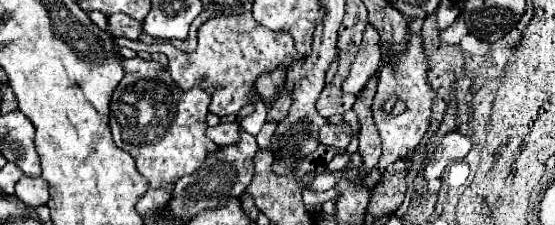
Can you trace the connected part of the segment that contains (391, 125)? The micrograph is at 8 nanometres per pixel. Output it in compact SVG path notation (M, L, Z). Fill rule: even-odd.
M410 33L410 43L406 53L396 55L396 65L386 65L380 73L380 81L378 81L378 91L372 103L372 117L376 123L376 129L380 133L382 139L382 153L398 153L398 159L406 159L412 157L414 147L420 143L420 139L424 137L424 133L428 131L430 125L430 107L434 103L436 93L432 91L432 87L426 81L426 71L428 71L428 63L426 63L426 55L422 53L422 37L420 35L412 35ZM390 97L398 97L400 101L408 103L406 111L400 115L388 113L384 111L384 103Z

